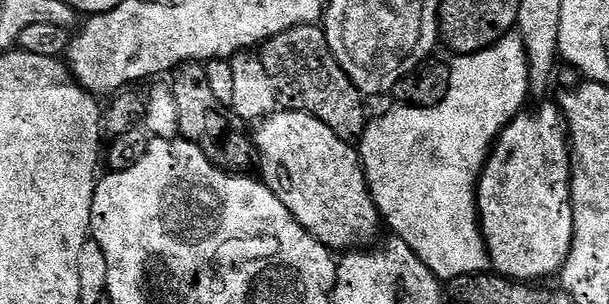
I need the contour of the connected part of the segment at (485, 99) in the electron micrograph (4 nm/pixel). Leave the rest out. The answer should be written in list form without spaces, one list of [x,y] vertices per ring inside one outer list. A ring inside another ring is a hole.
[[[509,35],[482,51],[466,53],[457,56],[455,60],[456,62],[451,62],[448,70],[448,91],[437,108],[416,109],[412,105],[397,104],[396,109],[390,110],[385,117],[376,117],[373,121],[371,118],[365,124],[364,131],[358,138],[358,158],[364,170],[364,180],[368,182],[368,191],[372,194],[372,201],[379,209],[381,218],[416,252],[416,257],[420,260],[417,262],[423,268],[428,269],[437,279],[451,279],[471,273],[483,273],[489,268],[488,250],[484,247],[478,228],[474,190],[480,176],[480,170],[484,168],[484,163],[488,160],[489,152],[496,138],[512,122],[513,117],[525,108],[524,89],[526,93],[526,86],[528,85],[528,57],[524,53],[524,44],[518,35]]]

